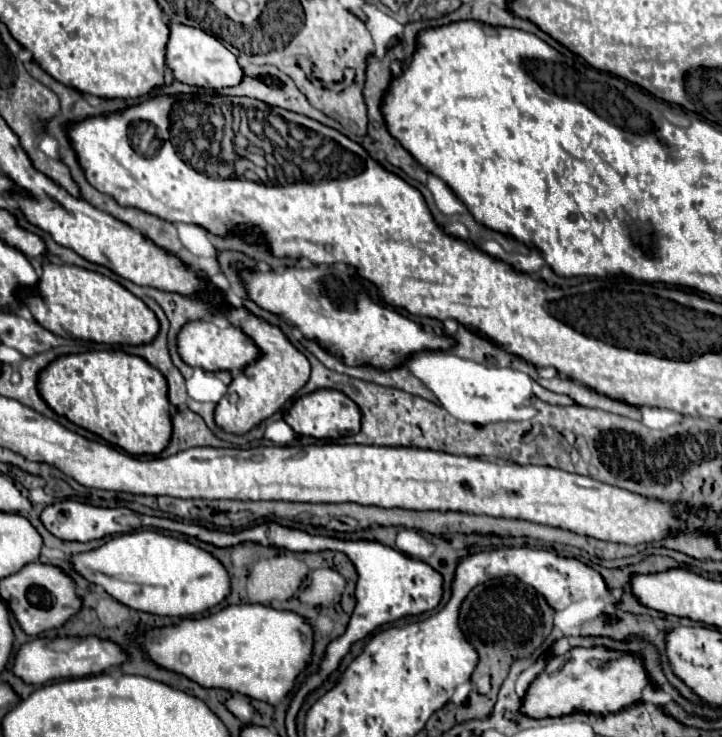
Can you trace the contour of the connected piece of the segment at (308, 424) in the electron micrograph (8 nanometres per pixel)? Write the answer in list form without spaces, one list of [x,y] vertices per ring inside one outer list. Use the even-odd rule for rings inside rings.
[[[319,389],[295,399],[293,405],[283,413],[283,421],[299,435],[307,435],[315,439],[339,439],[345,435],[355,435],[359,431],[361,413],[359,407],[341,391]]]

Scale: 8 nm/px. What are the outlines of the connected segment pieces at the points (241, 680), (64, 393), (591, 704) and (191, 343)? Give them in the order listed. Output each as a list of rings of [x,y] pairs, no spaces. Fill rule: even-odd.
[[[229,605],[201,619],[183,619],[175,627],[155,629],[153,633],[149,631],[141,645],[157,665],[177,671],[203,687],[237,691],[251,699],[277,705],[287,697],[287,693],[293,691],[295,679],[311,665],[315,633],[307,619],[293,611],[277,611],[265,605]]]
[[[89,351],[57,357],[39,373],[37,389],[57,415],[65,415],[129,455],[159,455],[171,439],[167,381],[137,355]]]
[[[573,647],[567,655],[549,659],[545,671],[537,675],[537,679],[529,685],[527,695],[523,699],[521,711],[529,717],[559,717],[569,713],[615,713],[623,707],[629,707],[637,701],[641,701],[643,689],[651,683],[651,677],[645,669],[645,663],[641,657],[633,657],[623,651],[613,651],[609,647]]]
[[[221,317],[187,321],[177,335],[177,353],[191,367],[201,367],[205,371],[231,371],[231,373],[241,371],[259,357],[259,349],[255,347],[255,343],[237,325],[231,325]]]

